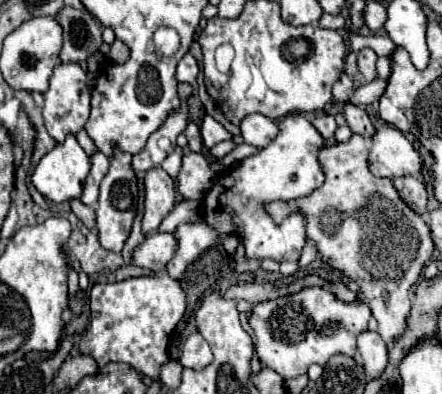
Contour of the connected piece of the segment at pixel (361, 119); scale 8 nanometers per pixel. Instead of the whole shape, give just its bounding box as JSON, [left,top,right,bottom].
[343,102,375,138]

